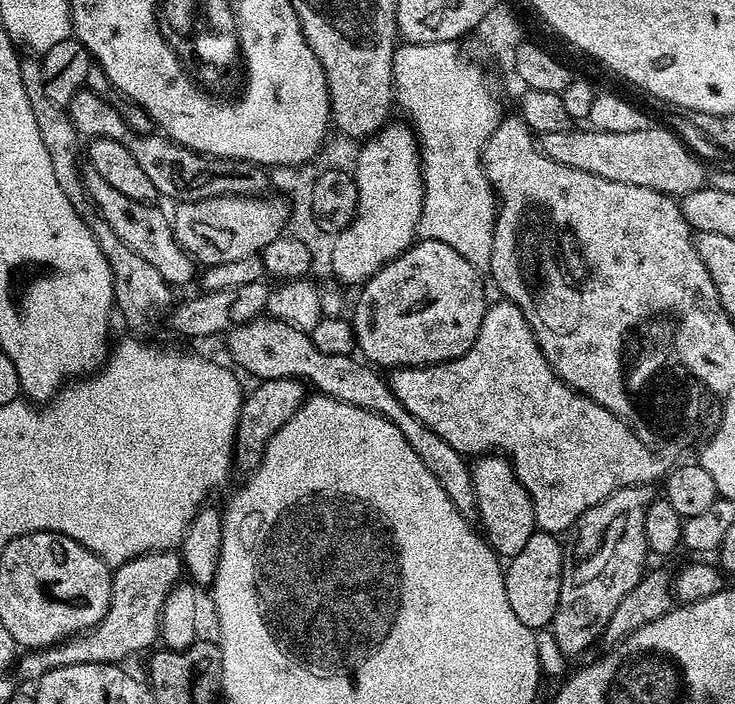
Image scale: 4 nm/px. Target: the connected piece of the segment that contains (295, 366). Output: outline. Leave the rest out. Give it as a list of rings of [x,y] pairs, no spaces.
[[[257,318],[238,324],[228,329],[228,352],[232,355],[231,363],[237,369],[245,368],[250,375],[256,376],[257,381],[273,380],[274,378],[294,378],[304,381],[305,385],[316,387],[315,391],[321,396],[332,396],[336,400],[346,402],[350,406],[364,408],[367,412],[378,414],[386,418],[406,438],[410,450],[418,454],[422,466],[434,474],[434,478],[446,490],[446,498],[454,502],[458,514],[470,522],[475,521],[480,515],[476,505],[474,494],[474,482],[472,481],[472,469],[469,461],[459,452],[438,438],[430,426],[418,422],[414,414],[410,414],[402,402],[394,394],[387,379],[384,380],[379,371],[373,365],[357,358],[355,355],[343,356],[342,354],[322,354],[318,346],[314,346],[311,335],[295,325],[284,320],[273,318]]]

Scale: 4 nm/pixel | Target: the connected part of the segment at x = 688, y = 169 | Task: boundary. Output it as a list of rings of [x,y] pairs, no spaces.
[[[649,126],[646,130],[634,130],[630,134],[610,134],[609,132],[572,132],[568,128],[543,133],[542,151],[548,158],[554,158],[562,166],[577,168],[583,172],[594,174],[598,178],[606,178],[610,182],[626,182],[626,186],[646,186],[655,192],[663,192],[673,198],[683,198],[686,193],[705,187],[706,172],[704,168],[688,153],[688,148],[672,132],[664,128]]]

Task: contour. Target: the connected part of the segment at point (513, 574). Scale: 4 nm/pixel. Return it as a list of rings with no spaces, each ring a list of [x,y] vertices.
[[[537,530],[533,532],[530,542],[526,542],[526,546],[522,546],[522,550],[518,550],[518,554],[511,557],[506,564],[504,585],[506,586],[506,598],[510,602],[510,610],[518,614],[518,622],[522,622],[527,628],[533,630],[547,629],[558,610],[558,594],[562,590],[566,552],[563,547],[560,549],[560,544],[556,540],[559,539],[553,533]]]

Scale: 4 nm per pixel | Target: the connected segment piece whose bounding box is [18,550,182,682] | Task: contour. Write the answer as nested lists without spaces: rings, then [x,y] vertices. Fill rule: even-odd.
[[[169,550],[166,552],[147,552],[144,556],[135,556],[133,560],[130,562],[126,562],[125,564],[119,565],[113,571],[112,574],[112,589],[110,590],[110,606],[106,610],[106,614],[102,618],[102,622],[98,622],[92,628],[88,629],[87,632],[81,632],[78,636],[71,636],[70,639],[64,640],[60,644],[54,644],[50,648],[38,648],[35,650],[28,650],[23,653],[19,657],[18,660],[18,669],[20,668],[20,672],[22,675],[25,676],[29,682],[35,682],[40,679],[41,676],[45,676],[47,672],[50,670],[58,670],[62,666],[78,666],[79,664],[115,664],[119,665],[121,662],[120,660],[124,660],[127,656],[136,656],[139,652],[147,653],[149,649],[153,647],[151,644],[154,645],[157,643],[159,634],[160,634],[160,615],[162,614],[162,606],[166,602],[166,598],[170,594],[170,590],[175,588],[177,584],[181,583],[182,580],[182,561],[177,555],[175,551]]]

